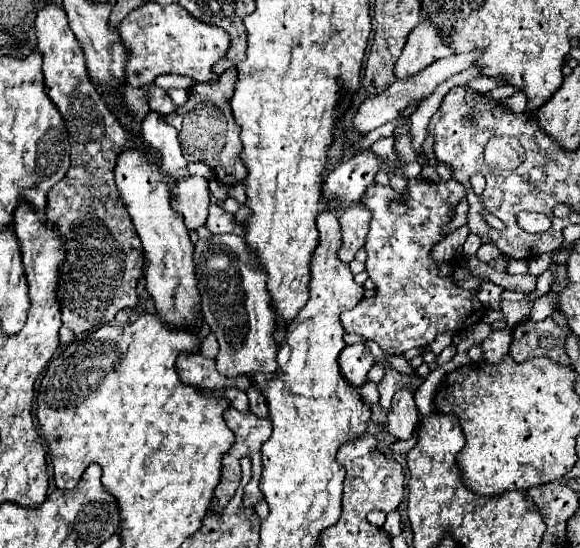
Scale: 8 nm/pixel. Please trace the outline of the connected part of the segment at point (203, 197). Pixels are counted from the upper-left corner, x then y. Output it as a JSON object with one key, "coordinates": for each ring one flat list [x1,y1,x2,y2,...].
{"coordinates":[[189,177,181,181,173,189,173,207,181,213,183,223,189,231,197,231,207,221,207,207,209,207,209,187,207,181,201,177]]}

